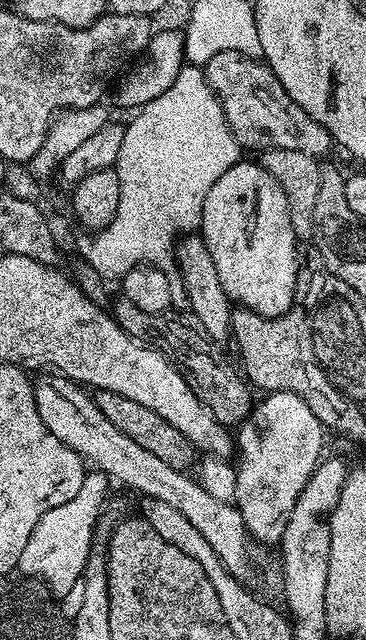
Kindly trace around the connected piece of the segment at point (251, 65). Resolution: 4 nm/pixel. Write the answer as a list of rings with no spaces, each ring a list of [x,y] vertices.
[[[229,50],[212,56],[204,69],[206,82],[220,100],[232,136],[243,151],[292,148],[292,152],[304,152],[317,159],[329,152],[332,147],[329,132],[316,124],[316,120],[312,120],[312,116],[308,116],[308,112],[304,112],[304,108],[300,108],[300,104],[296,104],[288,92],[284,92],[284,84],[276,80],[265,61]]]

